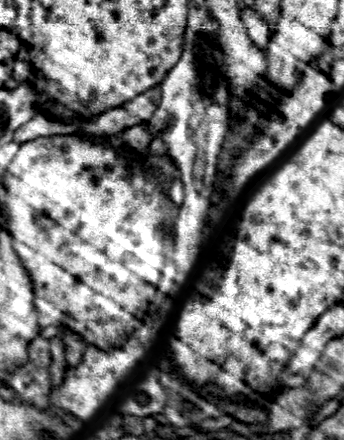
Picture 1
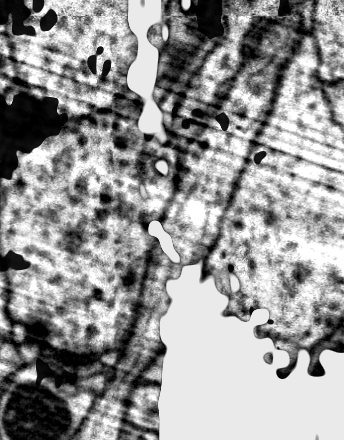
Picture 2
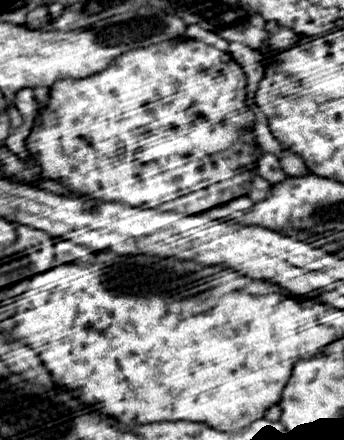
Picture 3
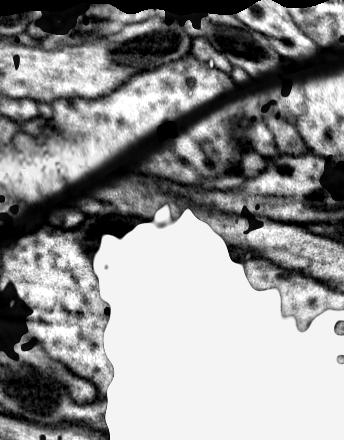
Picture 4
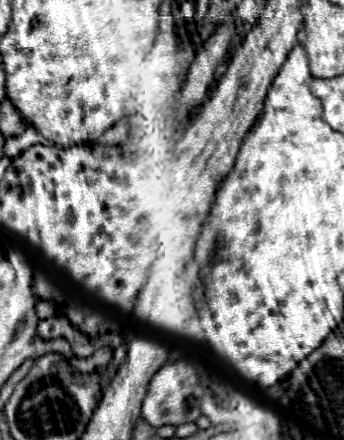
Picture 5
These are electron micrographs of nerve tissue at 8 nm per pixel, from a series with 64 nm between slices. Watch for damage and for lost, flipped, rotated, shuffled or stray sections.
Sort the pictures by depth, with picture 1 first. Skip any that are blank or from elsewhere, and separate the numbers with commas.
1, 4, 3, 5, 2

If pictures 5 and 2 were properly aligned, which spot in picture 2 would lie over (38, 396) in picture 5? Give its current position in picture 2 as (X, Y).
(24, 405)

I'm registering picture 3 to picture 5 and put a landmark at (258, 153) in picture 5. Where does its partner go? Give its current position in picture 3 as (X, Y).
(255, 302)

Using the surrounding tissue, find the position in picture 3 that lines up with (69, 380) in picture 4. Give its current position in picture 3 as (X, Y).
(73, 404)

